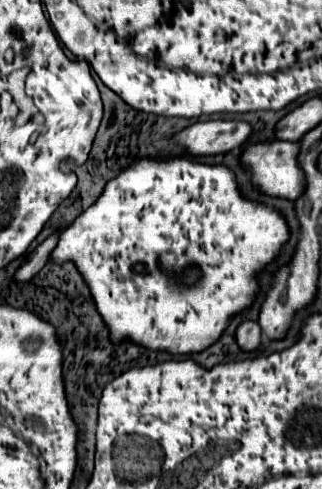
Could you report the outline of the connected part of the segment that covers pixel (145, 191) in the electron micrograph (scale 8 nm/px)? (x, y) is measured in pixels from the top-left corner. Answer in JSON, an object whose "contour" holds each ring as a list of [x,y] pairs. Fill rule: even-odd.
{"contour":[[[176,157],[176,159],[166,159],[166,161],[152,161],[152,159],[142,159],[142,161],[136,161],[134,165],[130,165],[126,171],[122,171],[116,179],[108,181],[106,183],[106,189],[104,193],[98,197],[98,201],[86,209],[68,229],[64,229],[58,237],[58,245],[54,247],[54,251],[50,253],[50,261],[56,261],[56,263],[64,263],[64,261],[74,261],[78,271],[84,275],[90,291],[92,291],[92,297],[96,301],[96,307],[98,307],[98,313],[104,317],[106,325],[110,327],[110,337],[114,343],[120,343],[122,339],[132,339],[134,343],[146,347],[146,349],[160,349],[160,351],[170,351],[170,353],[198,353],[206,347],[210,347],[218,337],[220,333],[226,329],[228,325],[228,319],[250,307],[252,305],[252,299],[254,299],[254,293],[258,291],[258,285],[256,285],[256,273],[260,269],[264,269],[266,263],[270,263],[278,253],[280,253],[280,247],[282,243],[288,239],[288,227],[282,219],[282,215],[270,207],[264,207],[264,205],[256,205],[256,203],[250,203],[246,199],[240,197],[238,193],[238,185],[236,185],[236,179],[232,175],[232,171],[228,171],[226,167],[222,165],[202,165],[202,163],[194,163],[194,161],[188,161],[184,157]],[[144,263],[144,271],[138,273],[136,271],[136,265]],[[190,263],[196,263],[202,271],[200,279],[196,281],[196,285],[192,287],[186,287],[186,285],[176,285],[172,283],[170,275],[174,273],[180,273],[186,265]]]}

